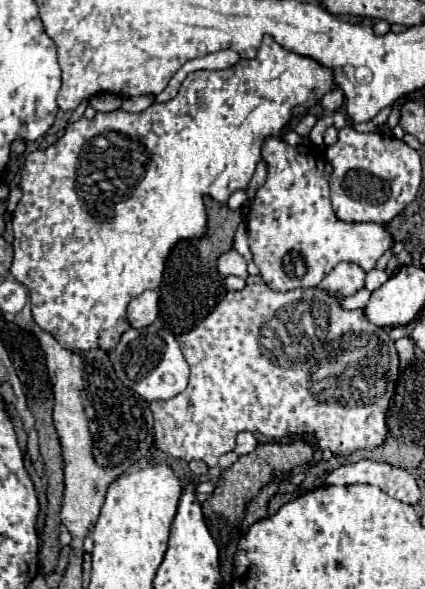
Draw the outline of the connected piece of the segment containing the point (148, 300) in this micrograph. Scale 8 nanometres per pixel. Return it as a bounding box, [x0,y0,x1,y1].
[128,290,158,328]

